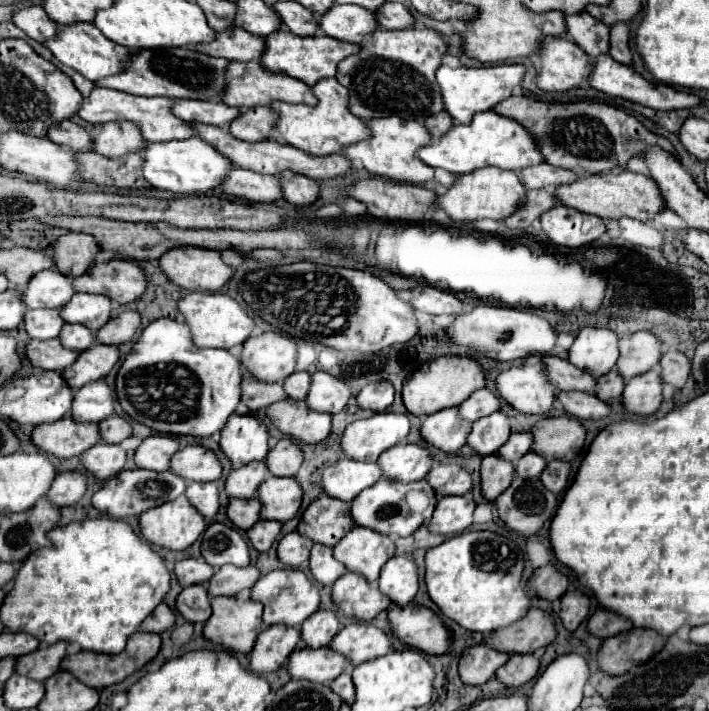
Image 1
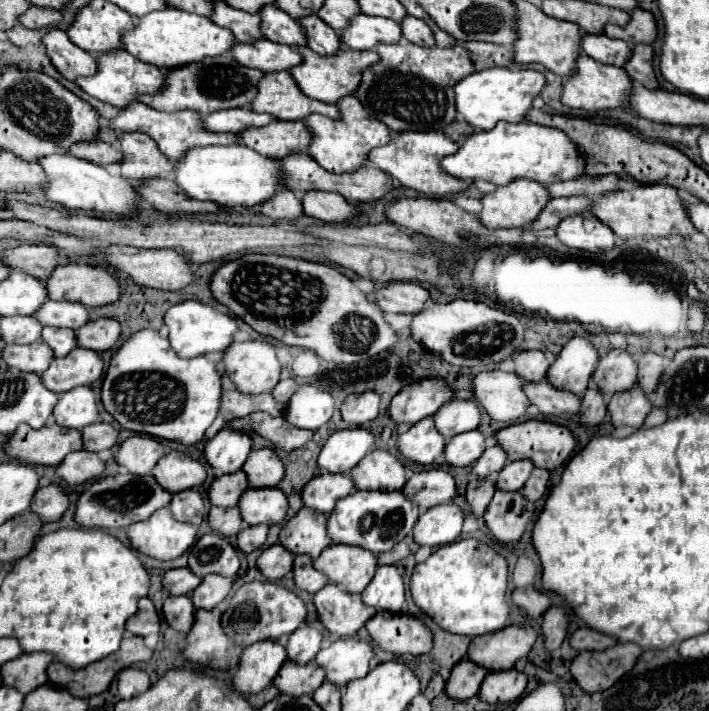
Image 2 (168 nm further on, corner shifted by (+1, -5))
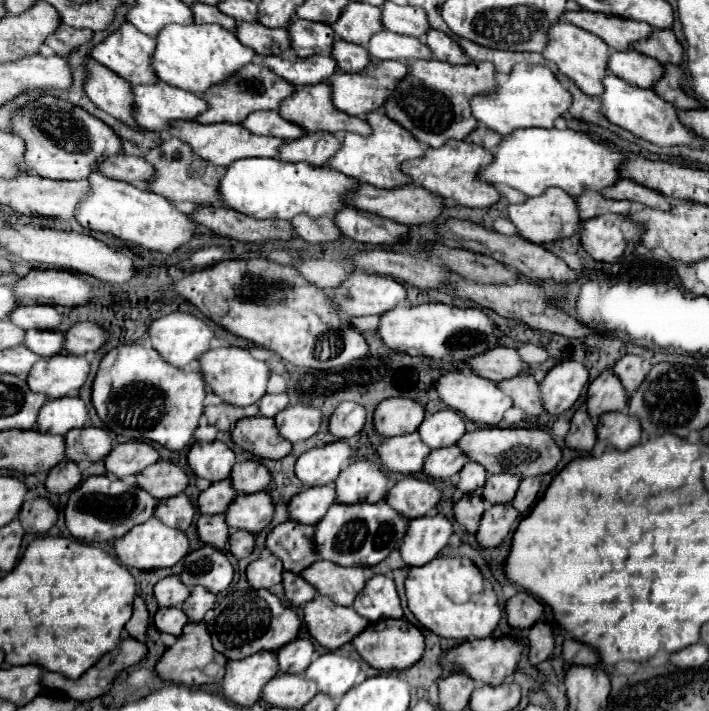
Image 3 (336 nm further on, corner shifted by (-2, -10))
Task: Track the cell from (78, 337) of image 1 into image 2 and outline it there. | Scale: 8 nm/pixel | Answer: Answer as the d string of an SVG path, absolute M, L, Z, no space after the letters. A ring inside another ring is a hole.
M45 327L43 341L49 343L49 347L53 347L53 351L57 351L57 357L65 357L77 347L75 331L59 329L59 327Z

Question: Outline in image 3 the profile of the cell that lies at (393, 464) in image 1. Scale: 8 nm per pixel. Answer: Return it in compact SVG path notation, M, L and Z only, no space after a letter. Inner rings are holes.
M358 460L346 466L334 480L336 500L342 504L380 502L388 492L386 474L370 460Z

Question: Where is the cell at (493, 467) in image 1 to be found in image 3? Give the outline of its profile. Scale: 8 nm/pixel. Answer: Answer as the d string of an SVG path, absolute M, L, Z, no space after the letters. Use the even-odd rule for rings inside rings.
M464 494L456 504L454 504L454 516L456 516L456 522L460 526L464 526L470 534L476 532L478 528L478 522L482 518L482 512L486 510L486 504L484 504L484 498L480 494Z

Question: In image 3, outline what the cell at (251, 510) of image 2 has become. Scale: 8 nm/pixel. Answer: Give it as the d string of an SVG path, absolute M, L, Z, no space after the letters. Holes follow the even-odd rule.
M256 492L248 496L238 494L224 516L230 530L246 530L250 534L258 534L264 526L270 524L272 514L272 498L266 492Z

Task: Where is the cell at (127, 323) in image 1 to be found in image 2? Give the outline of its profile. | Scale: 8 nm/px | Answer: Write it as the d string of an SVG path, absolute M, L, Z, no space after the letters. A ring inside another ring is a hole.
M97 319L89 323L89 327L81 327L81 331L77 331L77 341L85 349L107 351L115 347L119 335L121 335L121 325L115 319Z

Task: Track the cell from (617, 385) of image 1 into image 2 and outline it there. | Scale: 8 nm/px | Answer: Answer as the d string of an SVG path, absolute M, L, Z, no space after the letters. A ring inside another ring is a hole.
M599 387L587 389L585 397L583 397L583 405L581 405L581 421L585 427L593 427L599 425L605 415L607 415L607 403L605 403L605 395L601 395L603 391Z

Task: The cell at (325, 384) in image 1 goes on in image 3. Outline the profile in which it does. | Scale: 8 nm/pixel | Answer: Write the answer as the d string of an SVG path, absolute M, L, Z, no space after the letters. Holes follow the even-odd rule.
M296 404L296 406L288 406L286 410L278 412L274 422L276 422L278 434L282 434L284 440L294 444L294 442L306 440L318 432L322 414L314 406Z

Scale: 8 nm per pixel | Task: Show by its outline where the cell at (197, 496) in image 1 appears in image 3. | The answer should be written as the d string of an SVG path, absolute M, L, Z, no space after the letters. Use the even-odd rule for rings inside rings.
M180 494L180 496L172 496L168 500L160 500L156 504L152 516L162 520L164 524L168 524L170 528L184 532L192 524L196 510L194 510L190 498L186 494Z

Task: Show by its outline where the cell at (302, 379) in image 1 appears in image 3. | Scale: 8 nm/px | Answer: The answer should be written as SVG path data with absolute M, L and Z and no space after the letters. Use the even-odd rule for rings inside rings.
M264 394L260 400L260 414L274 418L278 412L282 412L288 406L288 396L286 394Z

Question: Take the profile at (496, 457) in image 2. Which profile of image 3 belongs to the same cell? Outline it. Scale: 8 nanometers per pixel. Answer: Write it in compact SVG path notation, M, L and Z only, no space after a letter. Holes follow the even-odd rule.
M466 462L458 474L456 488L460 492L480 492L484 486L484 480L486 480L484 468L480 468L480 464L476 462Z

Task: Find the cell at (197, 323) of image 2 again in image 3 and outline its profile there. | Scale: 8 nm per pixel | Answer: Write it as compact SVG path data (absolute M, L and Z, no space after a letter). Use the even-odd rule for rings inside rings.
M172 312L150 324L148 338L156 352L168 364L184 368L202 352L210 350L210 340L214 338L214 332L198 316Z

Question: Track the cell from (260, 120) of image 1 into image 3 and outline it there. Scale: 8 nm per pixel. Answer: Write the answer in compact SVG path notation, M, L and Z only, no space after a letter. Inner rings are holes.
M314 132L298 140L288 140L280 148L280 160L306 162L312 166L328 166L332 156L340 150L340 140L334 134Z

